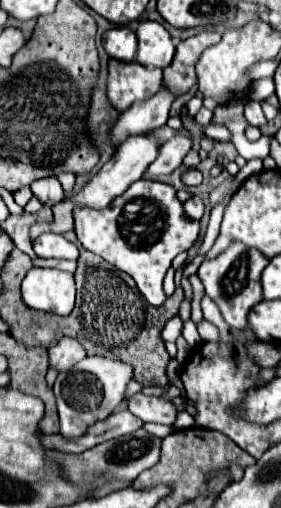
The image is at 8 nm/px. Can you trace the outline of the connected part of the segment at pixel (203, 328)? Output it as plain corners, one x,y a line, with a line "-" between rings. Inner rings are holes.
202,319
202,323
198,325
198,333
200,333
202,341
212,341
212,343
218,343
218,341
220,341
220,333
218,333
218,329
216,329
212,323
204,321
204,319

